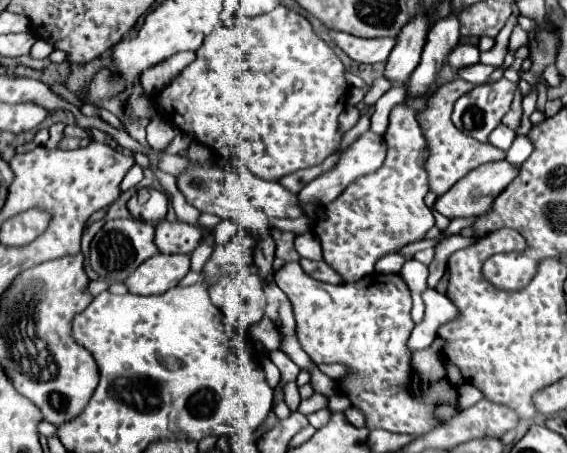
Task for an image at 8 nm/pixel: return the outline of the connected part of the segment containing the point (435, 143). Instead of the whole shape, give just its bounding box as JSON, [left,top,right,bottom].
[418,81,506,195]

